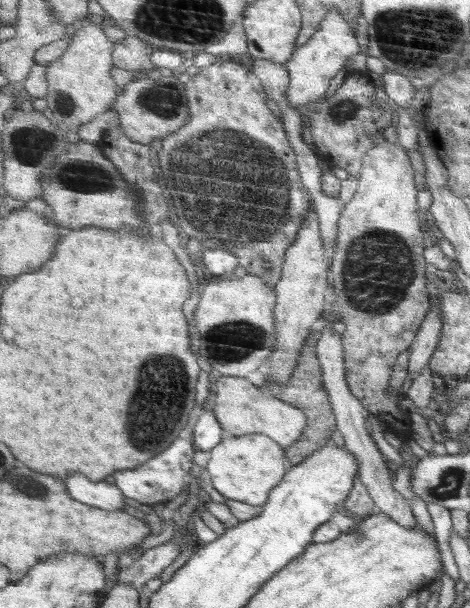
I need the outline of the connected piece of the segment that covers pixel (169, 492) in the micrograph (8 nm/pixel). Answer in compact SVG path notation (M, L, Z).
M204 370L198 377L198 385L196 385L196 403L194 404L192 413L187 419L187 425L183 429L179 437L175 439L173 444L163 453L155 455L148 462L138 467L126 470L116 471L113 475L115 486L125 495L136 499L140 503L146 505L154 505L154 503L170 503L183 490L189 478L188 473L192 467L192 454L194 450L193 429L198 418L203 414L205 404L208 397L208 371Z

